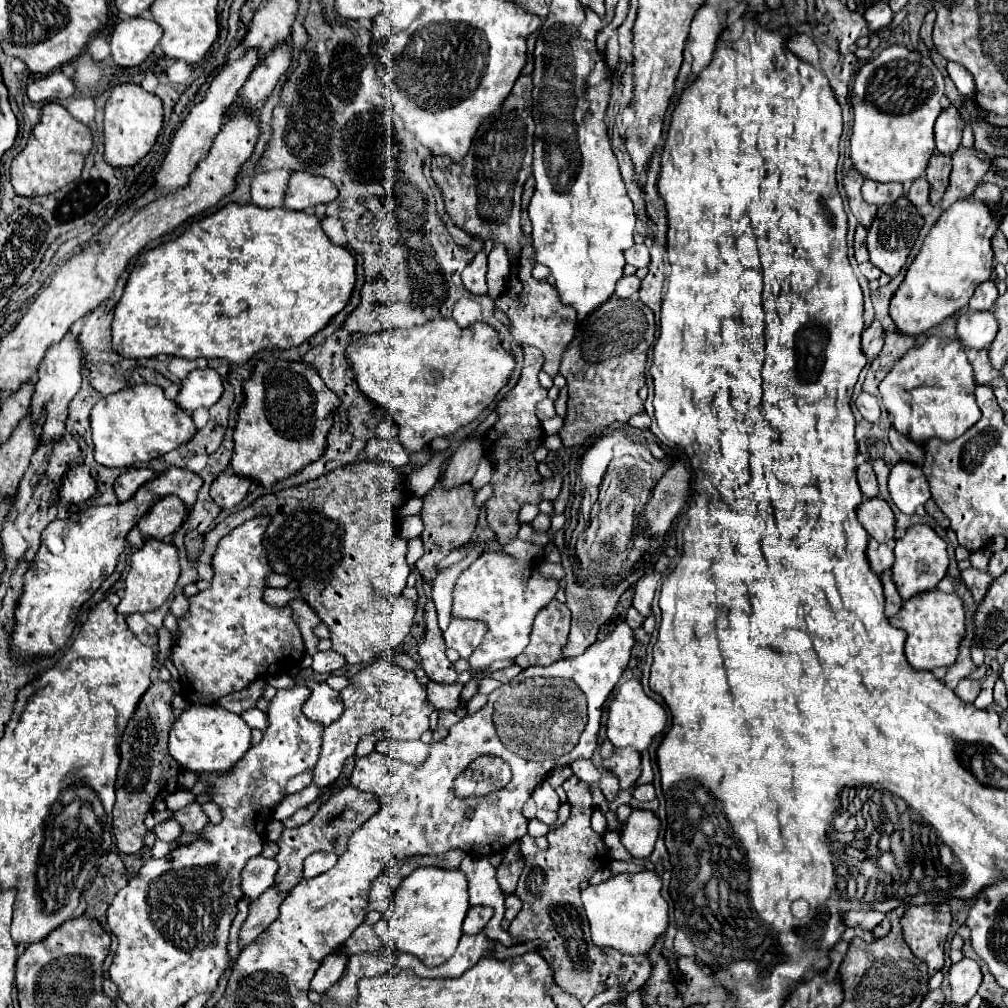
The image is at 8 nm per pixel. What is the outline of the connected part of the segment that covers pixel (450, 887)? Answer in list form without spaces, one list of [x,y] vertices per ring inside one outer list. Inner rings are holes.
[[[415,868],[401,884],[393,890],[393,906],[385,910],[385,920],[397,942],[399,952],[409,952],[417,956],[427,966],[437,966],[447,962],[461,938],[461,924],[469,910],[467,878],[457,870],[447,868]]]

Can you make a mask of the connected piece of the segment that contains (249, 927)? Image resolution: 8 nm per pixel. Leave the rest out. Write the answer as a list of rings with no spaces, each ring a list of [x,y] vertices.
[[[273,886],[267,888],[257,900],[249,904],[249,916],[239,930],[239,944],[251,944],[271,922],[279,916],[279,904],[283,902],[283,894],[279,894]]]

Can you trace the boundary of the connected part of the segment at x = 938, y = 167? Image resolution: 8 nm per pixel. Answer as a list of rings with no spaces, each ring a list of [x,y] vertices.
[[[933,154],[929,160],[929,168],[925,170],[927,174],[927,182],[931,186],[929,190],[929,202],[931,206],[935,206],[945,188],[949,186],[949,174],[951,174],[951,156],[943,156],[943,154]]]

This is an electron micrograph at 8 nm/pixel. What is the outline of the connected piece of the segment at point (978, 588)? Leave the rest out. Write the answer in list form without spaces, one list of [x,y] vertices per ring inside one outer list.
[[[967,568],[961,572],[961,578],[963,582],[967,584],[967,588],[973,592],[973,598],[977,604],[981,604],[981,600],[985,598],[991,582],[993,582],[993,576],[989,576],[989,572],[981,572],[981,570],[975,570],[975,568]]]

